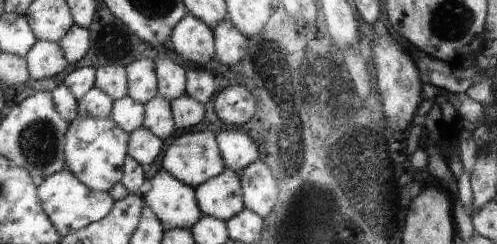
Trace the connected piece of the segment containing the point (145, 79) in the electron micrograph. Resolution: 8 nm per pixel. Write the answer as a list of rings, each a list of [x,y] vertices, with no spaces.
[[[155,59],[136,60],[126,66],[127,91],[130,98],[145,105],[159,94]]]

